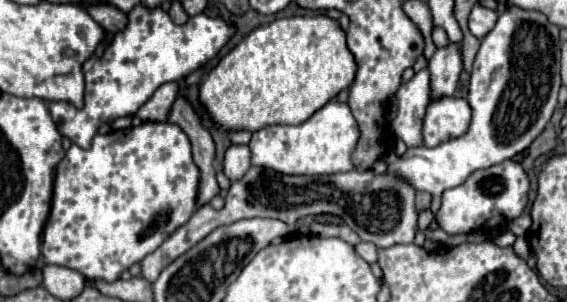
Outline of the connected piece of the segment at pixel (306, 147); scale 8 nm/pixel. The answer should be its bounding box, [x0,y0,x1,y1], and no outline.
[248,101,358,175]

